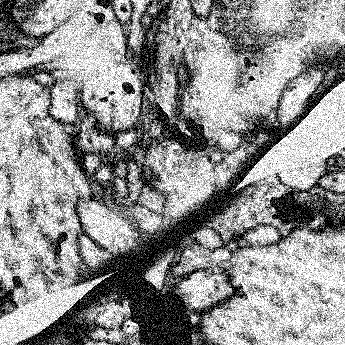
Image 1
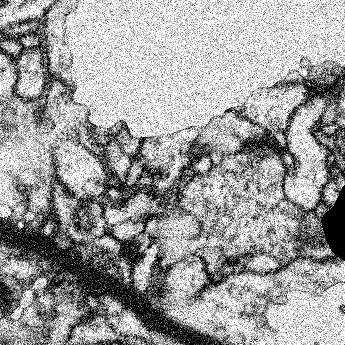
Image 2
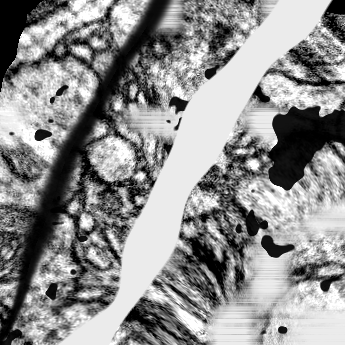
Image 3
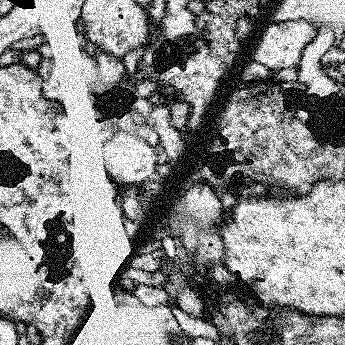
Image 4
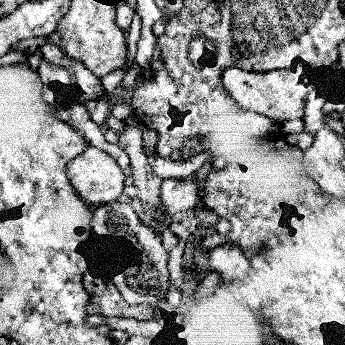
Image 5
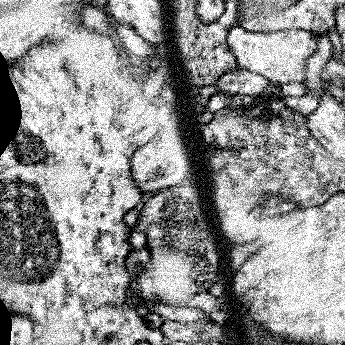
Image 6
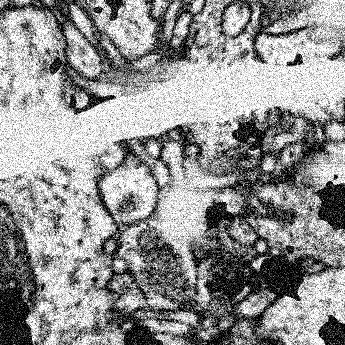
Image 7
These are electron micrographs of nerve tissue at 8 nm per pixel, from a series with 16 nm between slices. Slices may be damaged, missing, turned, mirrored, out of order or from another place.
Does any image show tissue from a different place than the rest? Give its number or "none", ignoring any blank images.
none

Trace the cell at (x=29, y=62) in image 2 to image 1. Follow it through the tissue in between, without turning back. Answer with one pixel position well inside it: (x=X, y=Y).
(x=65, y=107)

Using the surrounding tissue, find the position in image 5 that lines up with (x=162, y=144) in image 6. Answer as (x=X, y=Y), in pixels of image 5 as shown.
(x=91, y=161)

